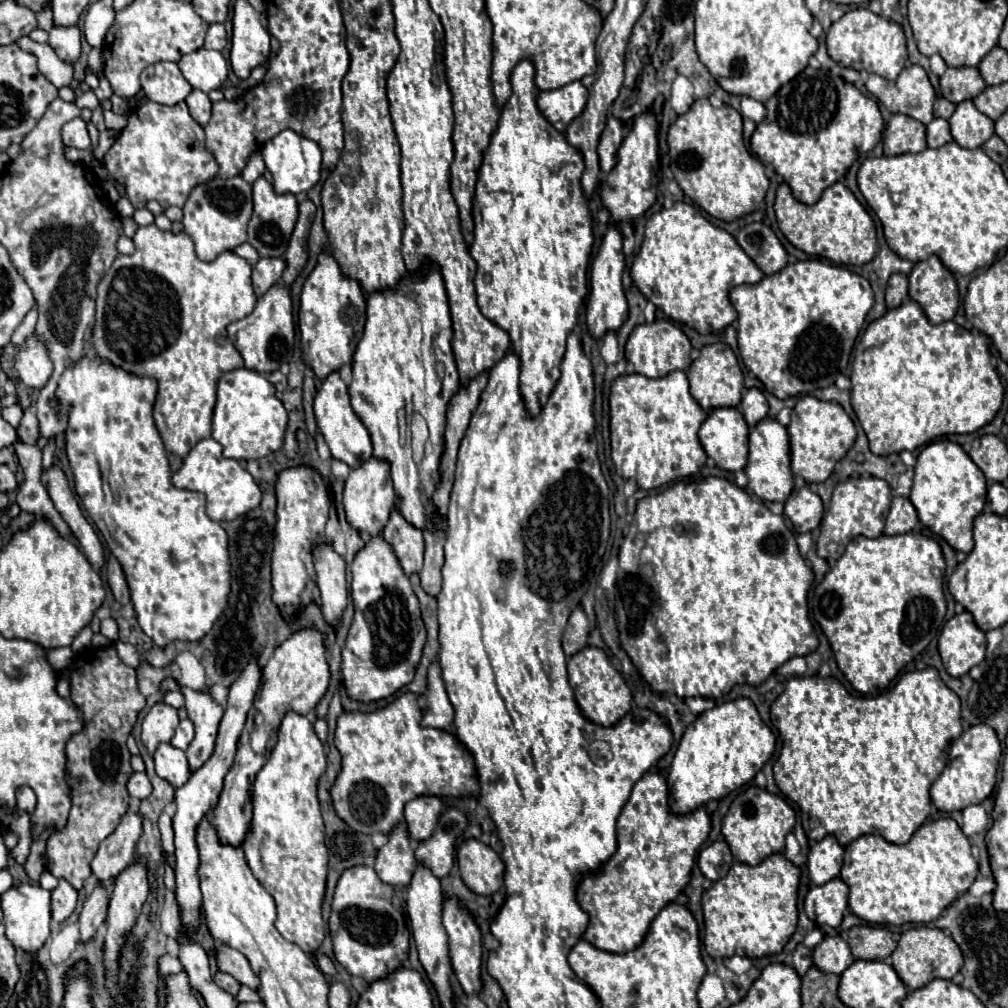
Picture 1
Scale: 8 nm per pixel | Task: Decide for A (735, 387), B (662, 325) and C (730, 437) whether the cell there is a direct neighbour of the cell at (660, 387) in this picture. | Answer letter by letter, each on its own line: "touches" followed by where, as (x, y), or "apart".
A: touches (691, 393)
B: touches (660, 376)
C: touches (699, 439)

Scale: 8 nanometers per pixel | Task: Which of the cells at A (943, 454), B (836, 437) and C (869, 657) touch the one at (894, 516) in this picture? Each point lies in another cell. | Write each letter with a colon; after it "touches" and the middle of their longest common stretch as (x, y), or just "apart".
A: touches (915, 510)
B: apart
C: touches (899, 534)

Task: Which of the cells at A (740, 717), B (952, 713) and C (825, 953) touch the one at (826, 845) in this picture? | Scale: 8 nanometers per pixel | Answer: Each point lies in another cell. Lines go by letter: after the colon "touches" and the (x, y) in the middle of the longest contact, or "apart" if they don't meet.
A: apart
B: touches (830, 834)
C: apart

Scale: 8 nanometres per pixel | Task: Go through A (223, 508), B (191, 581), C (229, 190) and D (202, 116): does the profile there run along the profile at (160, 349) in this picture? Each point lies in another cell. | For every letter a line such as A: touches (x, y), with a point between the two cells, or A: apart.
A: touches (188, 452)
B: touches (152, 406)
C: touches (196, 252)
D: apart

